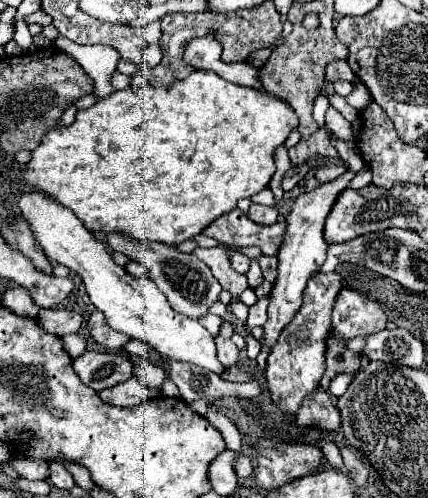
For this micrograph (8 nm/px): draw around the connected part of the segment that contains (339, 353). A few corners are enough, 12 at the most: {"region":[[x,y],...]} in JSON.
{"region":[[327,337],[325,375],[321,387],[339,373],[355,375],[361,369],[359,353],[347,341]]}

